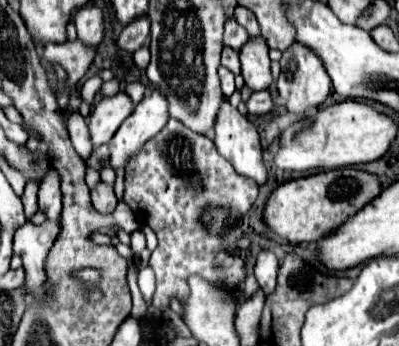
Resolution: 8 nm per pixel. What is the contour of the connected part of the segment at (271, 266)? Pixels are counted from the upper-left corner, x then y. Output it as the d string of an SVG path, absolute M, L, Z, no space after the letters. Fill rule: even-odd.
M259 250L255 260L255 278L265 294L269 294L275 288L275 276L277 276L279 260L271 250Z

